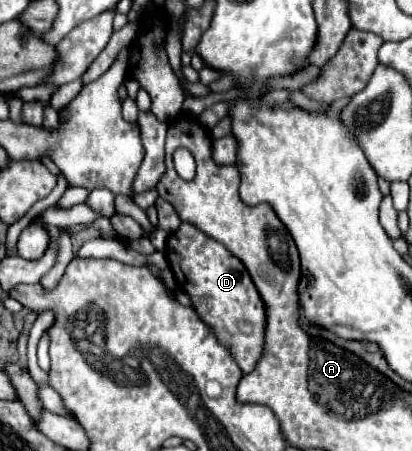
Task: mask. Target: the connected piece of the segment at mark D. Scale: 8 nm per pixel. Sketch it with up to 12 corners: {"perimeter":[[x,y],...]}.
{"perimeter":[[183,223],[167,239],[191,295],[243,373],[265,353],[267,307],[245,265]]}

